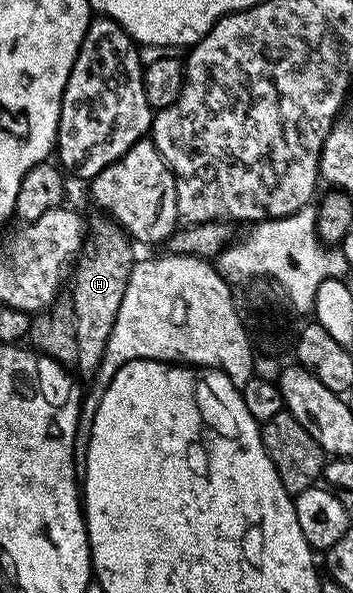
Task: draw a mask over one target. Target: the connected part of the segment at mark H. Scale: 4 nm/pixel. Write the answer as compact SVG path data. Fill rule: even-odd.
M106 220L96 221L94 228L92 224L94 241L91 244L89 241L88 244L90 256L83 255L72 272L72 284L74 280L72 307L76 326L76 358L73 367L78 368L79 377L86 376L85 378L93 378L97 367L100 366L101 358L105 356L105 346L109 334L112 333L113 323L116 322L125 287L128 286L131 267L136 260L136 255L134 256L133 250L130 249L132 247L130 237L117 224Z

